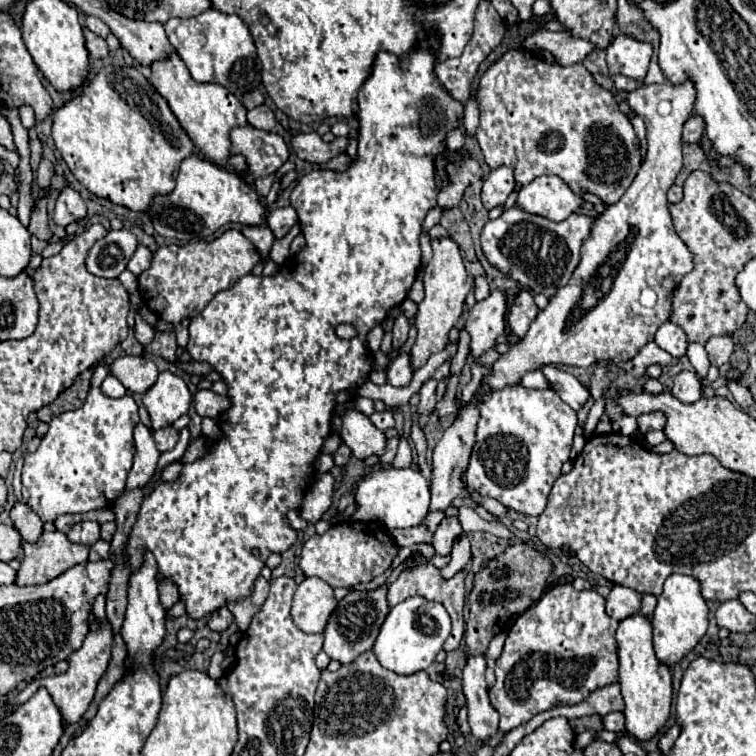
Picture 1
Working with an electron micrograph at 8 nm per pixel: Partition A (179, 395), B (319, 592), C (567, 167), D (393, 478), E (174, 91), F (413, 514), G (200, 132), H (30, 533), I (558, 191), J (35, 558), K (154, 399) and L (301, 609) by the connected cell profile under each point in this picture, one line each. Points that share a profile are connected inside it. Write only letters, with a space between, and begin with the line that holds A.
A K
B L
C
D F
E G
H
I
J

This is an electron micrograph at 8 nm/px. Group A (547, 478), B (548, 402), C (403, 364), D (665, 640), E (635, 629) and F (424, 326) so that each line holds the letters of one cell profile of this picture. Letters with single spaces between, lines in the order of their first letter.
A B
C
D
E
F

